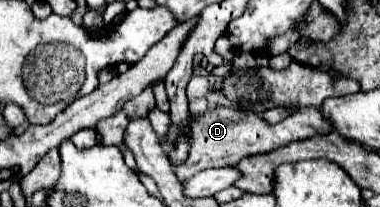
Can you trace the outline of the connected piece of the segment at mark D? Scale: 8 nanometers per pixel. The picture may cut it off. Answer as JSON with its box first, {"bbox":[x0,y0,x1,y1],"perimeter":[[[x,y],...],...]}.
{"bbox":[174,106,332,182],"perimeter":[[[220,106],[216,110],[206,110],[204,114],[190,114],[190,116],[192,116],[192,148],[188,160],[184,160],[184,164],[174,168],[174,174],[180,182],[206,168],[234,166],[238,160],[246,156],[264,154],[294,140],[304,140],[316,134],[332,132],[332,126],[322,118],[322,114],[316,108],[302,108],[278,124],[268,124],[262,116],[254,112],[234,110],[228,106]]]}

